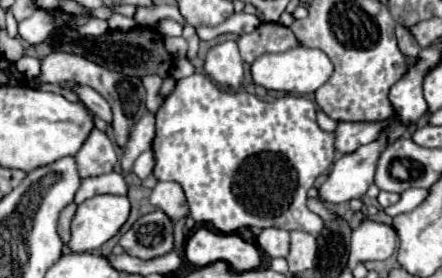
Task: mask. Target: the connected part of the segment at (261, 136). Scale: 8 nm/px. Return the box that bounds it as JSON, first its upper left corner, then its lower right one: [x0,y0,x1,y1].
[154,74,334,236]

